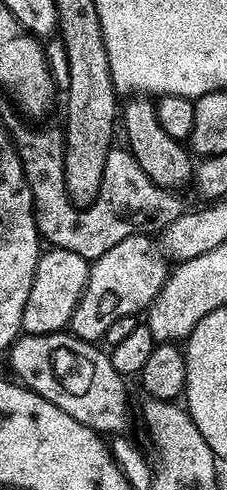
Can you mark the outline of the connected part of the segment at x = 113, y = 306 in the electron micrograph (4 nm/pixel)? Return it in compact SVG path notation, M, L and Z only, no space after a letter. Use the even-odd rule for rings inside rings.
M148 234L128 236L127 239L111 247L110 251L97 257L96 261L90 264L88 283L85 284L80 303L76 305L69 324L70 332L74 336L85 341L100 342L115 319L136 316L147 310L156 300L168 279L169 266L167 267L165 263L167 259L164 250L158 246L156 248L152 241L153 239Z

